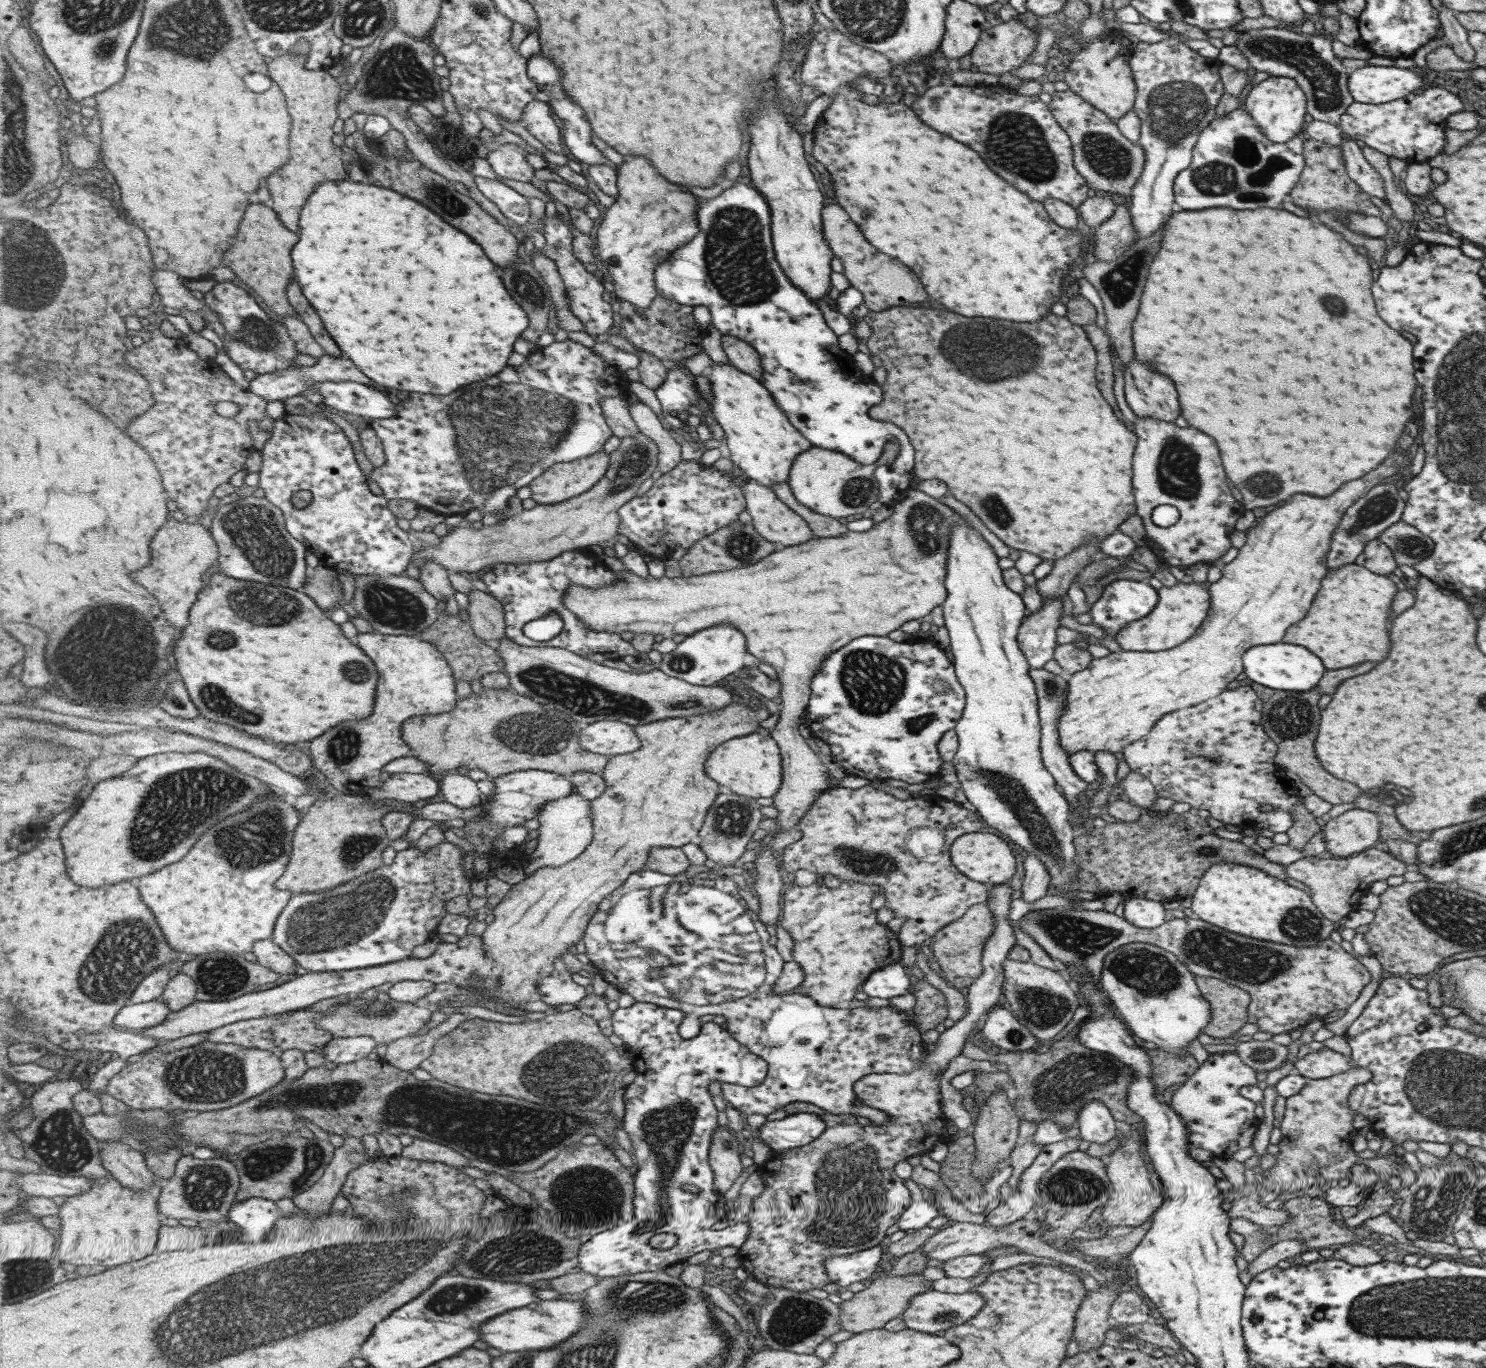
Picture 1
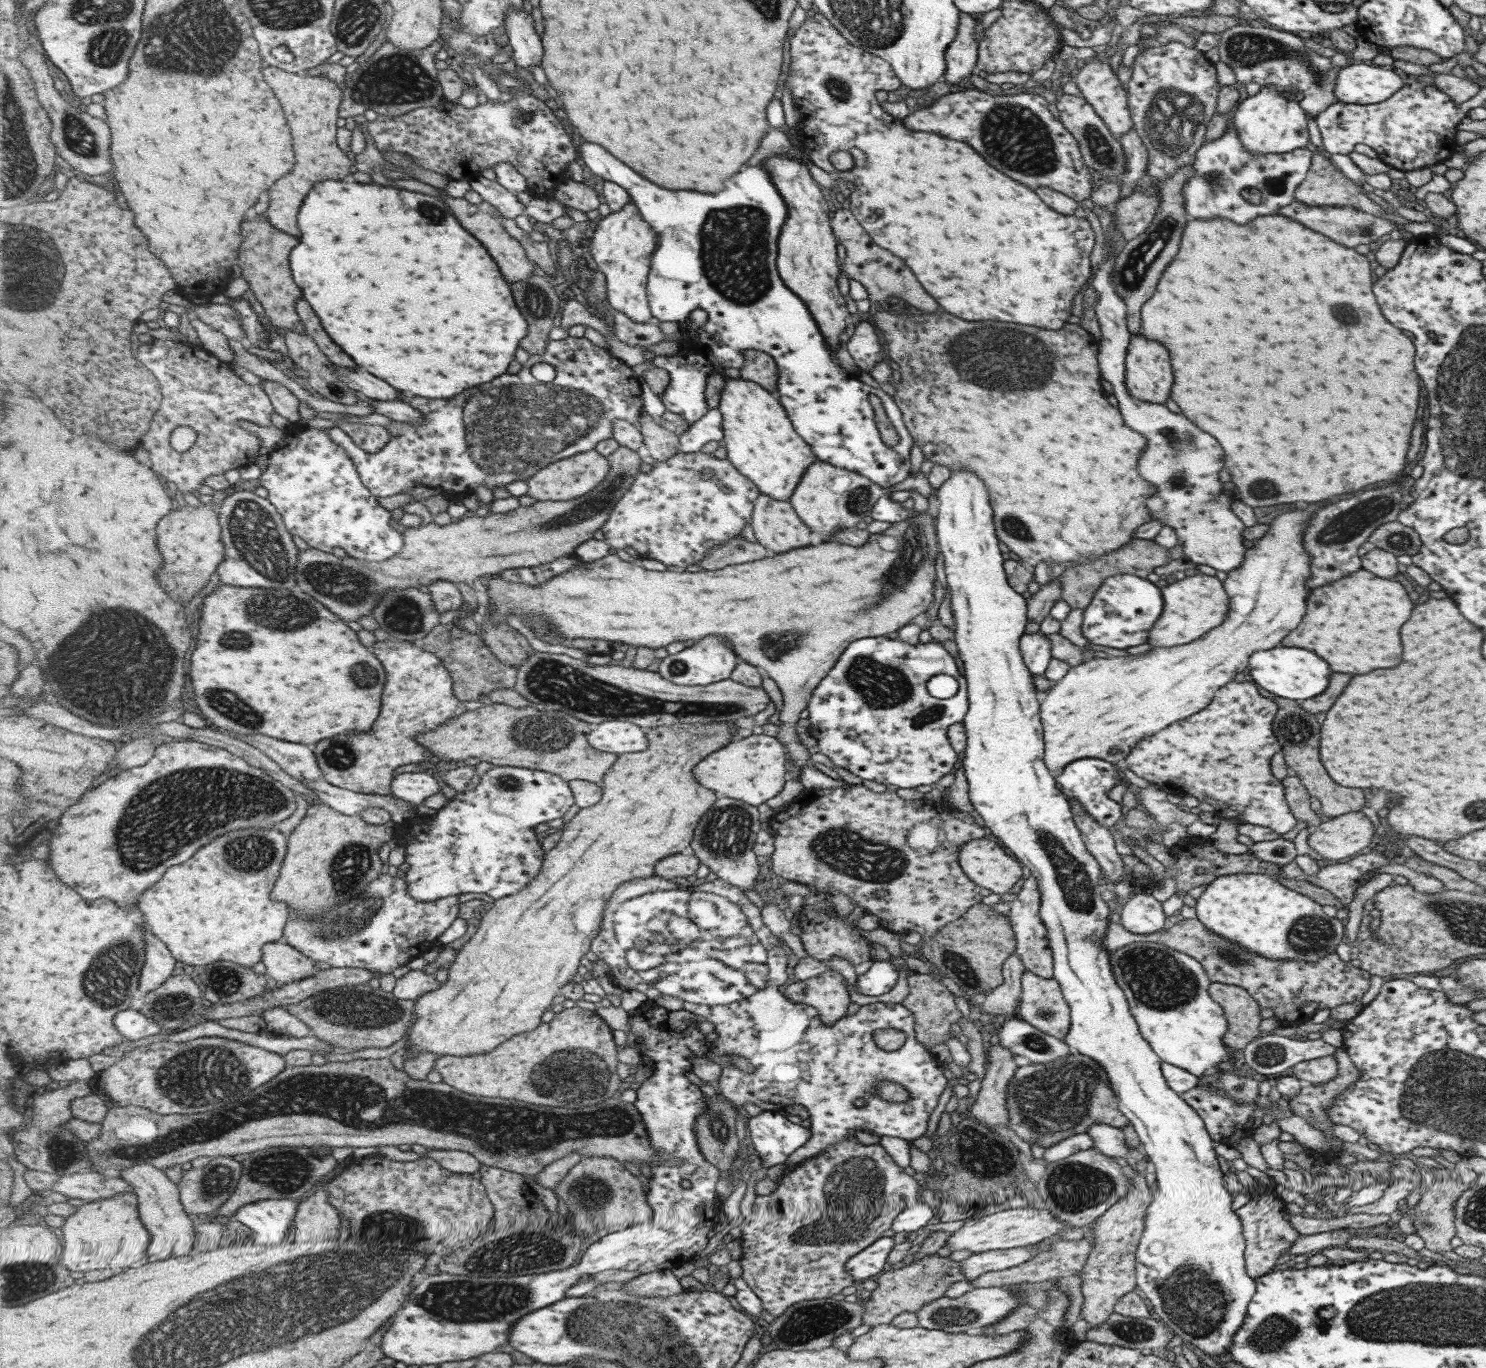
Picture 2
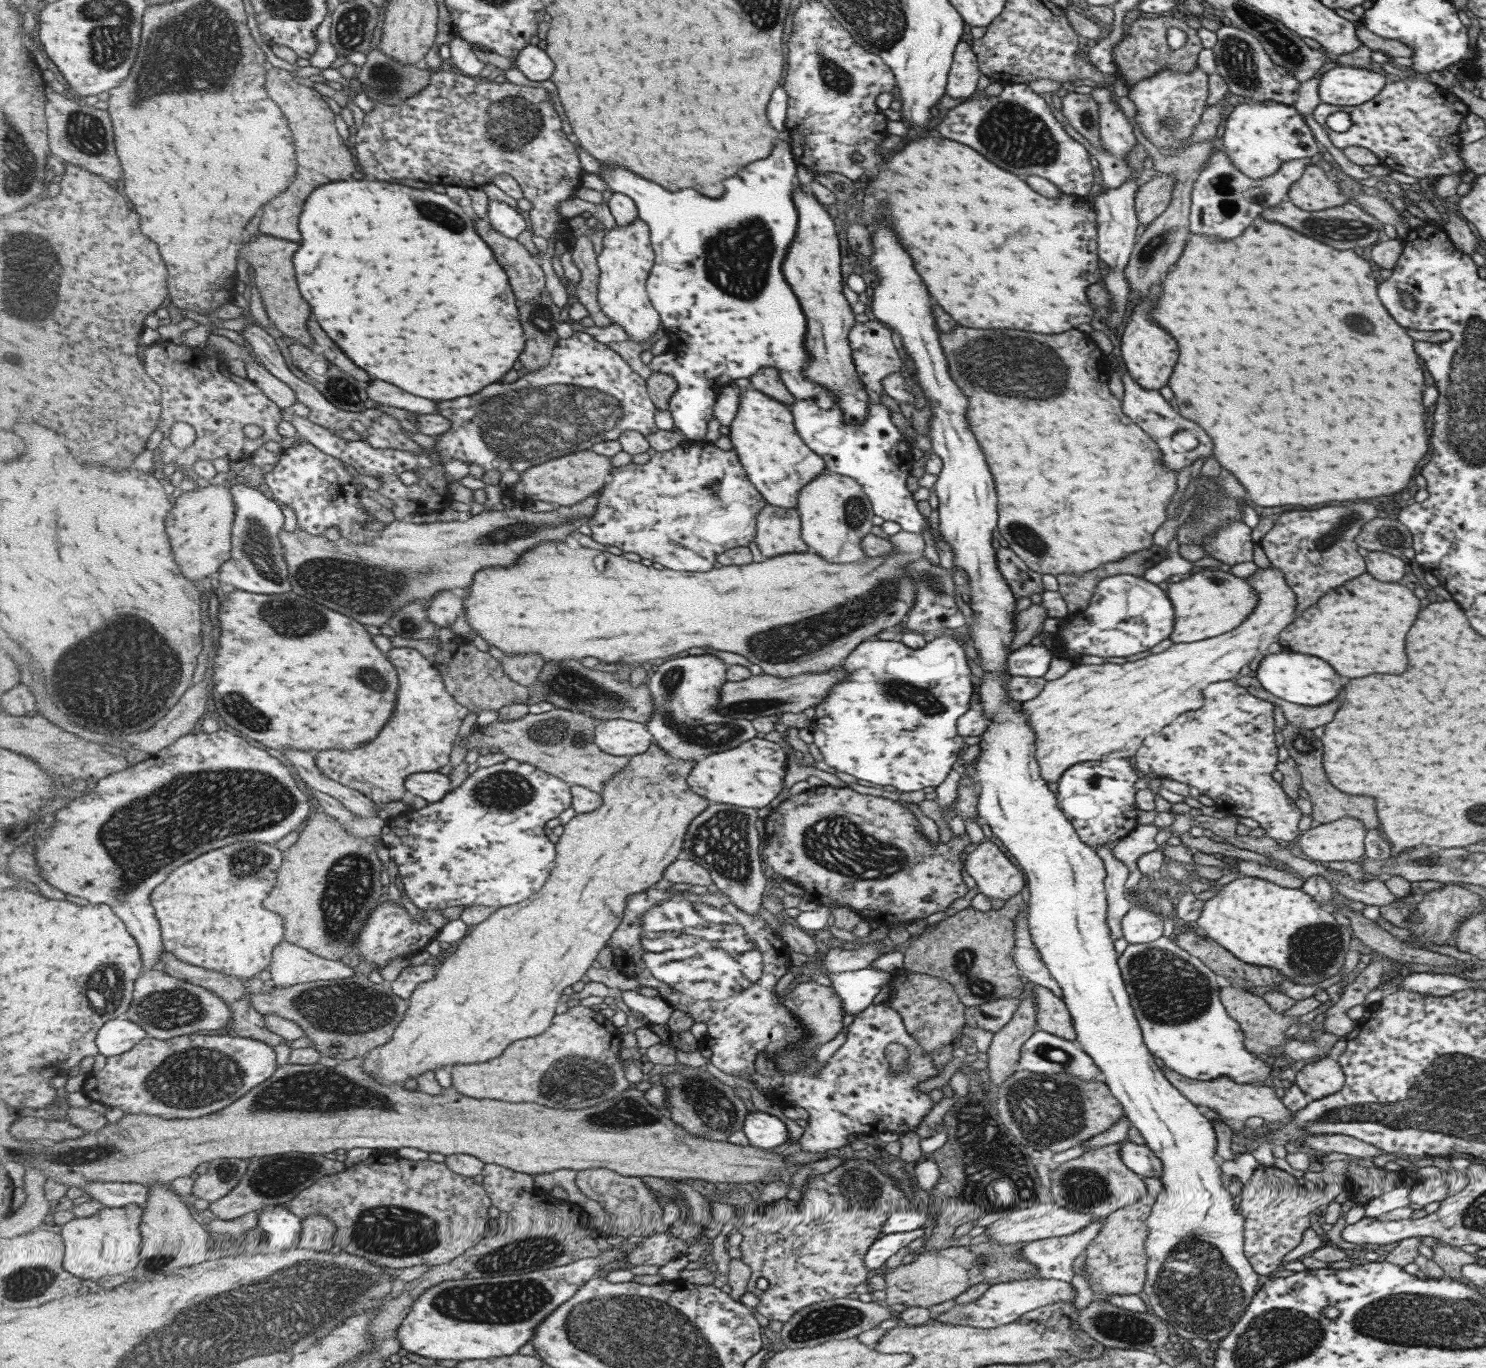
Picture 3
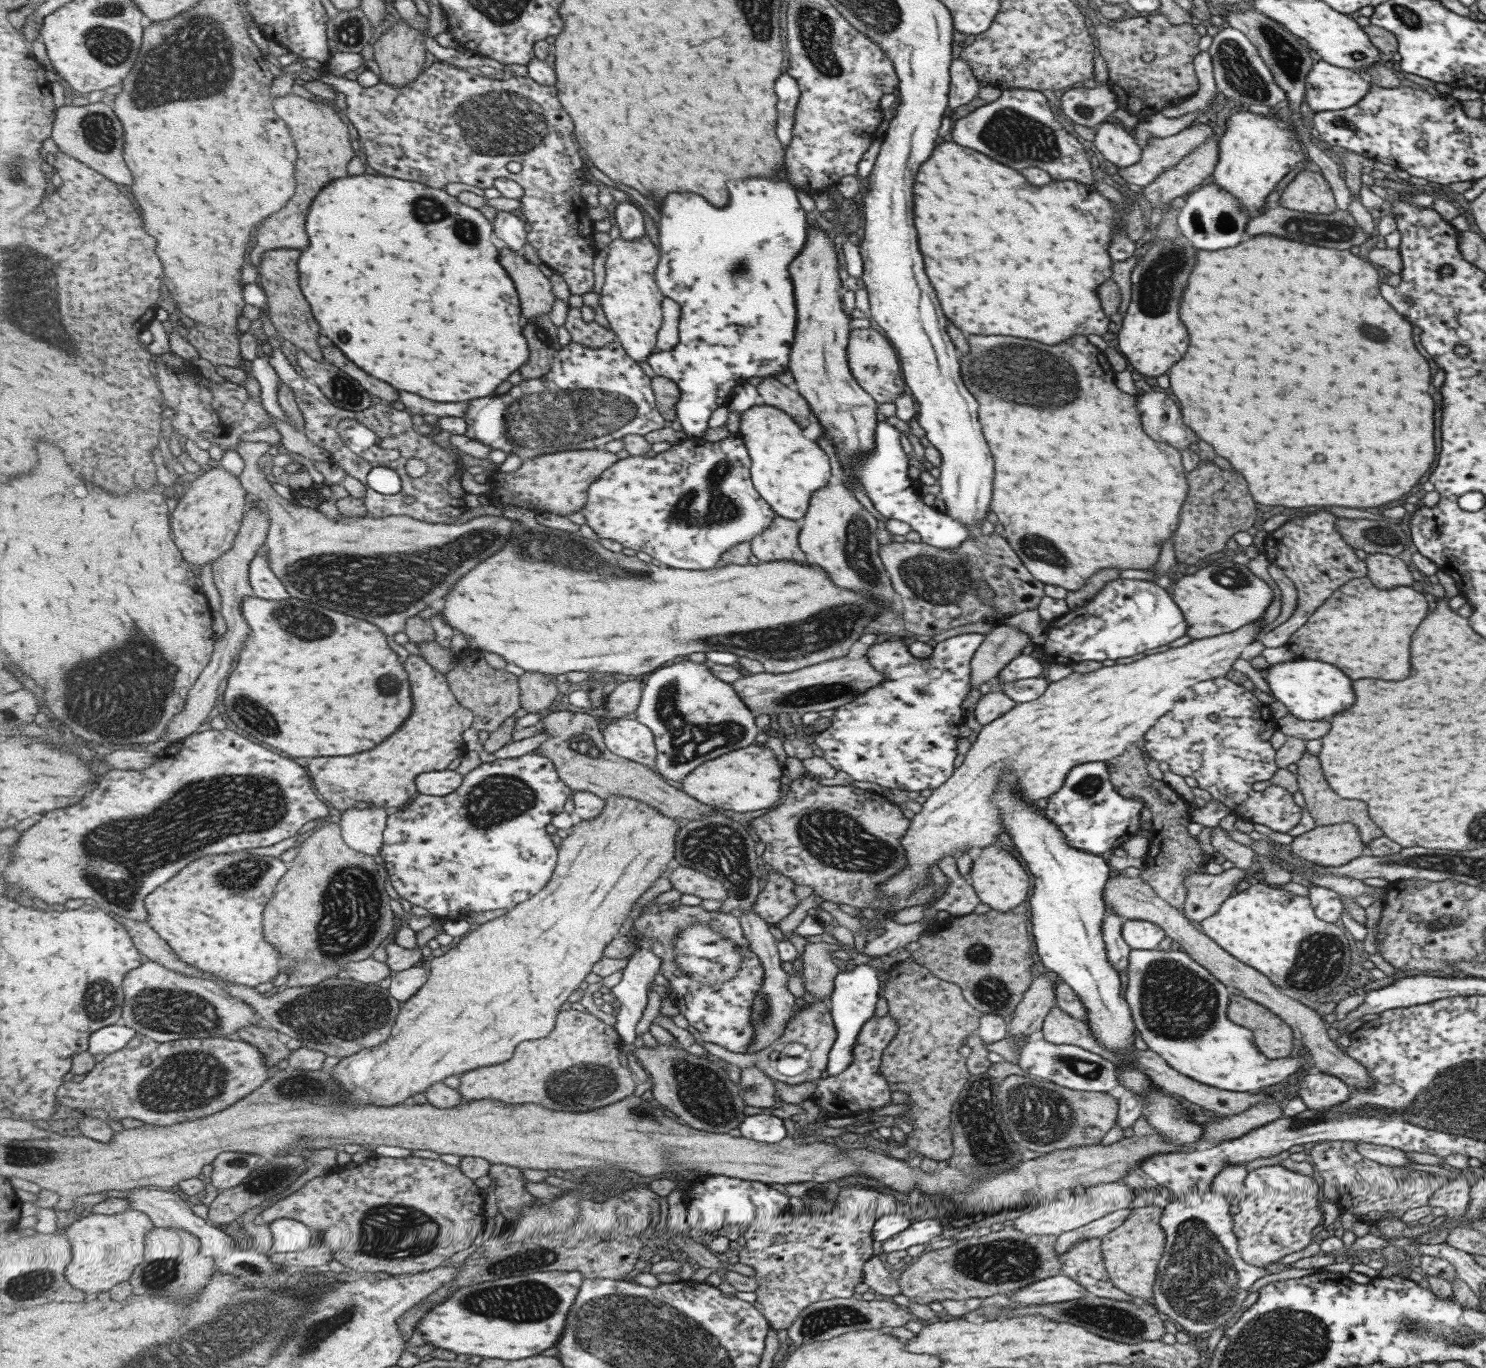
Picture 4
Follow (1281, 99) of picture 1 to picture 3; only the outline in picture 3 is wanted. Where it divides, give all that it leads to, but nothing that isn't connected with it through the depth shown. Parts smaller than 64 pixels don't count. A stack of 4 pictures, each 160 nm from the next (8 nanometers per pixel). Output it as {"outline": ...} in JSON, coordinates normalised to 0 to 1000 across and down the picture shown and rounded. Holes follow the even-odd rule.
{"outline":[[[858,74],[855,76],[835,75],[830,78],[824,92],[820,107],[841,132],[850,132],[851,129],[855,129],[862,119],[882,115],[887,111],[882,95],[869,77]]]}

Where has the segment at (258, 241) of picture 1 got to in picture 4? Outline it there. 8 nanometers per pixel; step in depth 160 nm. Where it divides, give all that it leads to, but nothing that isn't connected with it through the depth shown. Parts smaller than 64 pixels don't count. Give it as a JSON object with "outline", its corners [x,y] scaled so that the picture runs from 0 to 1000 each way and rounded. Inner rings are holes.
{"outline":[[[182,183],[177,186],[176,190],[176,209],[180,212],[181,231],[189,246],[200,255],[204,255],[212,263],[219,264],[217,257],[213,247],[215,247],[215,237],[211,232],[209,222],[205,219],[203,211],[201,211],[201,189],[203,183]]]}

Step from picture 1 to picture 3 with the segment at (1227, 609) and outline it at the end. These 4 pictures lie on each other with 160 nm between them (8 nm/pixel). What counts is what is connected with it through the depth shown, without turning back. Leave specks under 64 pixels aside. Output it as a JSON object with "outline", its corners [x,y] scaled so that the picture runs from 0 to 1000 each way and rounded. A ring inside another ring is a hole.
{"outline":[[[855,412],[851,415],[846,414],[837,424],[845,433],[846,442],[832,459],[812,468],[789,470],[785,475],[764,484],[723,487],[715,495],[705,498],[697,510],[687,514],[686,518],[689,520],[697,539],[695,544],[701,569],[704,572],[710,572],[721,558],[762,553],[772,538],[778,537],[794,522],[807,518],[810,515],[808,504],[813,500],[832,496],[838,485],[845,485],[851,480],[855,471],[860,470],[861,463],[870,454],[871,433],[866,428],[863,419]]]}

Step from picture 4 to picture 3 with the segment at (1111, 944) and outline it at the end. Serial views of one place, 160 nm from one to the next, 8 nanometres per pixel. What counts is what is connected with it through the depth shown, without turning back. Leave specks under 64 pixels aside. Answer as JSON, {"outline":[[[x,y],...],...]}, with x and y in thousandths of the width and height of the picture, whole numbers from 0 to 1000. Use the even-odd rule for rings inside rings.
{"outline":[[[737,618],[736,622],[742,629],[743,637],[743,651],[744,654],[744,675],[747,680],[748,687],[754,685],[754,673],[760,665],[761,657],[760,651],[756,648],[760,642],[759,635],[752,629],[746,618]]]}

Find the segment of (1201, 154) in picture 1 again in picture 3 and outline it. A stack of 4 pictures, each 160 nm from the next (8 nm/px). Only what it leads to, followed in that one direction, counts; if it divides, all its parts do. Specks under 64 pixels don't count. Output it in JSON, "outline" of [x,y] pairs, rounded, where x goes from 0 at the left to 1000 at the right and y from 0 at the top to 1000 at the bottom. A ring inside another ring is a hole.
{"outline":[[[820,107],[820,109],[820,111],[813,115],[801,136],[799,166],[803,171],[812,171],[823,175],[834,173],[846,156],[861,149],[867,143],[869,135],[876,129],[877,124],[881,120],[881,115],[867,117],[862,119],[855,129],[851,129],[850,132],[841,132],[828,119],[826,114]]]}

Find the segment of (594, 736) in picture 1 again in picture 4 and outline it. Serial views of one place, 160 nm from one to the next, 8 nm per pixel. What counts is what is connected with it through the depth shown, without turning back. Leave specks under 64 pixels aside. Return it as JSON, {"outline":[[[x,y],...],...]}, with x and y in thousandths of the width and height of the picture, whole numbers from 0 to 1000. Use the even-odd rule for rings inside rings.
{"outline":[[[429,525],[411,526],[405,537],[411,550],[437,561],[441,561],[443,548],[441,538],[432,527]]]}

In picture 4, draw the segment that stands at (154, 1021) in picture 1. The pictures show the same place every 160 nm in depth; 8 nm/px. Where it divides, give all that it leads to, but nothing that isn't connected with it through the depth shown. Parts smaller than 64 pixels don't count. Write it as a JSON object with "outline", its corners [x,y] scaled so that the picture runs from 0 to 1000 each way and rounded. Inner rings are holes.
{"outline":[[[75,749],[65,753],[61,759],[59,769],[63,770],[76,770],[83,768],[93,757],[92,753],[83,749]]]}

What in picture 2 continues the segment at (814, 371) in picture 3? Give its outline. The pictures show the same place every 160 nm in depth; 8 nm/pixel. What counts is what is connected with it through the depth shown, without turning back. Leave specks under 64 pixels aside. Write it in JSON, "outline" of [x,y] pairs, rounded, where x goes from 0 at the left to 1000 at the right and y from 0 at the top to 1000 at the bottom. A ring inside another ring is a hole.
{"outline":[[[526,113],[517,115],[512,121],[517,125],[530,153],[530,158],[522,175],[522,197],[524,203],[540,220],[546,232],[550,238],[557,255],[562,260],[565,249],[568,248],[566,243],[569,241],[568,232],[571,229],[569,226],[568,216],[563,213],[563,202],[565,200],[563,197],[562,175],[559,166],[557,148],[553,145],[550,133],[544,129],[545,126],[543,126],[538,116]]]}

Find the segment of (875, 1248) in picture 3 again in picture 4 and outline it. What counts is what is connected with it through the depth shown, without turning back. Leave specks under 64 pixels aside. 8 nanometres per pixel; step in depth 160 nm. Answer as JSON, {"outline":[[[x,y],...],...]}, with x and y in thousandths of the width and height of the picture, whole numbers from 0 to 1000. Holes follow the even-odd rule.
{"outline":[[[621,892],[612,895],[609,899],[601,902],[600,905],[597,905],[593,909],[593,915],[597,917],[604,914],[609,914],[612,911],[616,911],[616,909],[622,909],[625,908],[627,905],[629,905],[631,902],[633,901],[633,896],[632,893],[629,892]]]}

